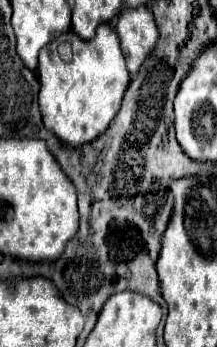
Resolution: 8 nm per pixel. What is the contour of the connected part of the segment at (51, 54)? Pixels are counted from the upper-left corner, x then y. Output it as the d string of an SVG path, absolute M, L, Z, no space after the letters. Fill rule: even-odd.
M104 23L104 27L98 27L96 39L90 41L80 39L72 31L56 37L40 51L36 73L42 85L40 111L44 125L70 147L90 143L108 129L130 83L130 73L124 63L118 35L108 23ZM62 45L66 47L64 51Z

